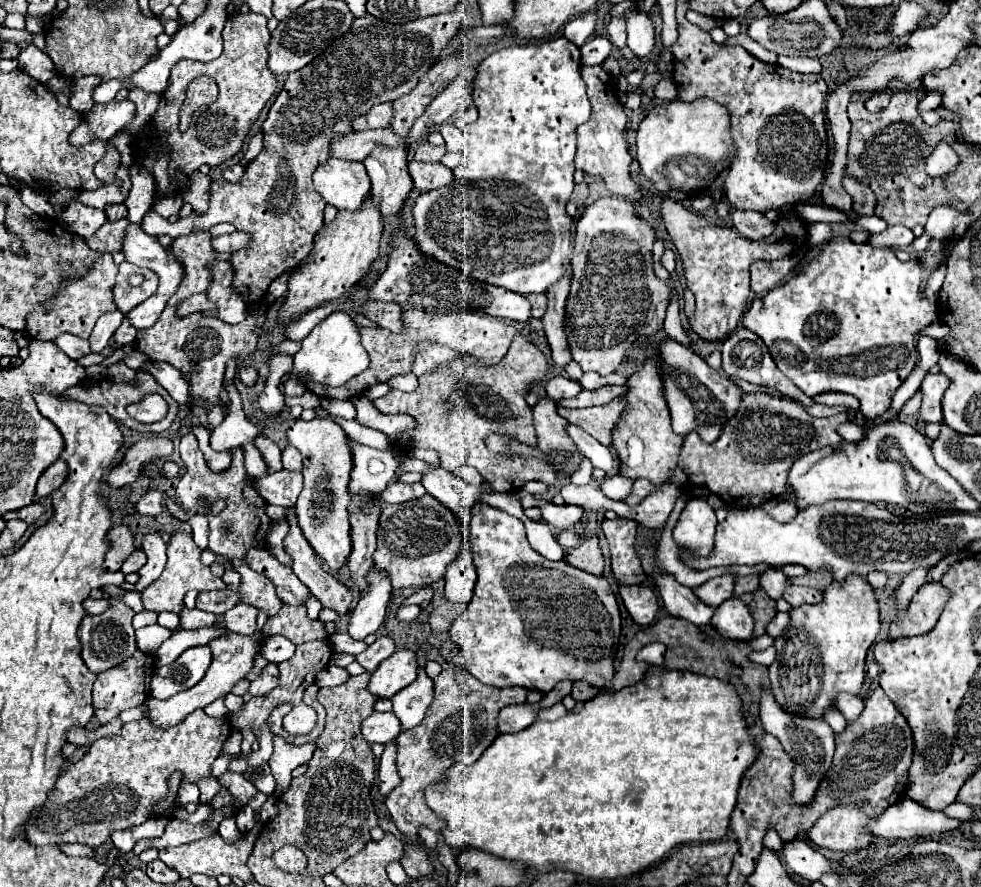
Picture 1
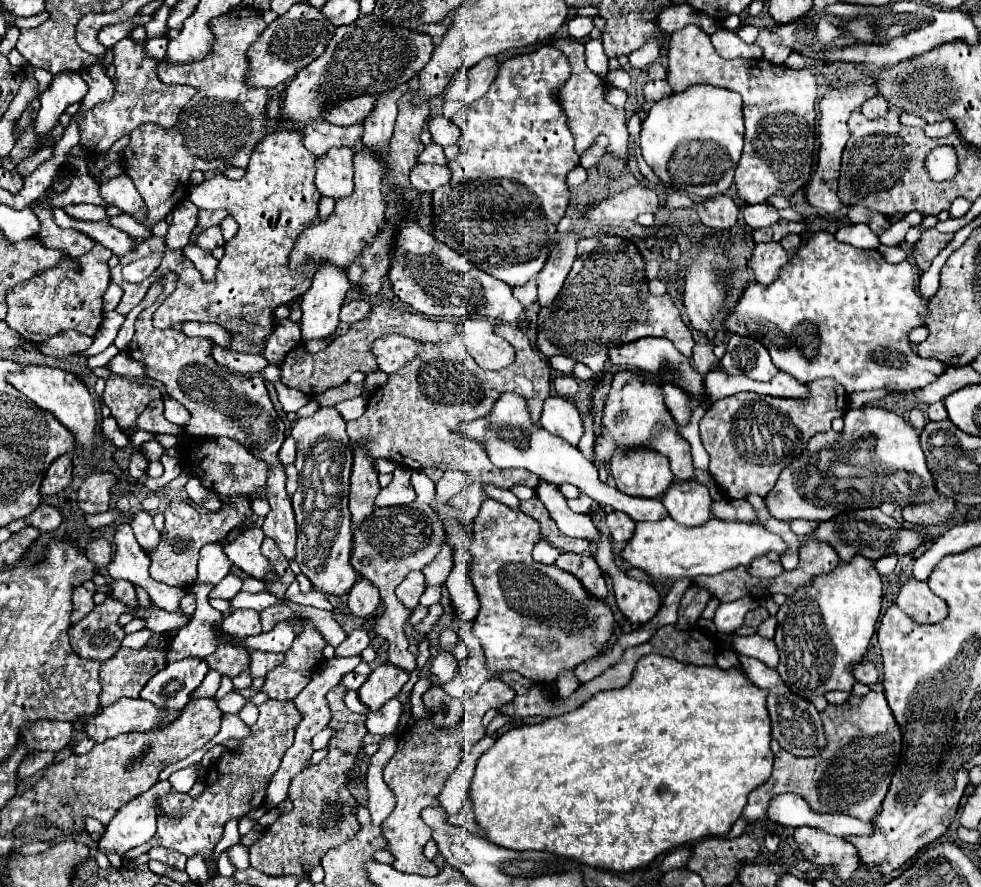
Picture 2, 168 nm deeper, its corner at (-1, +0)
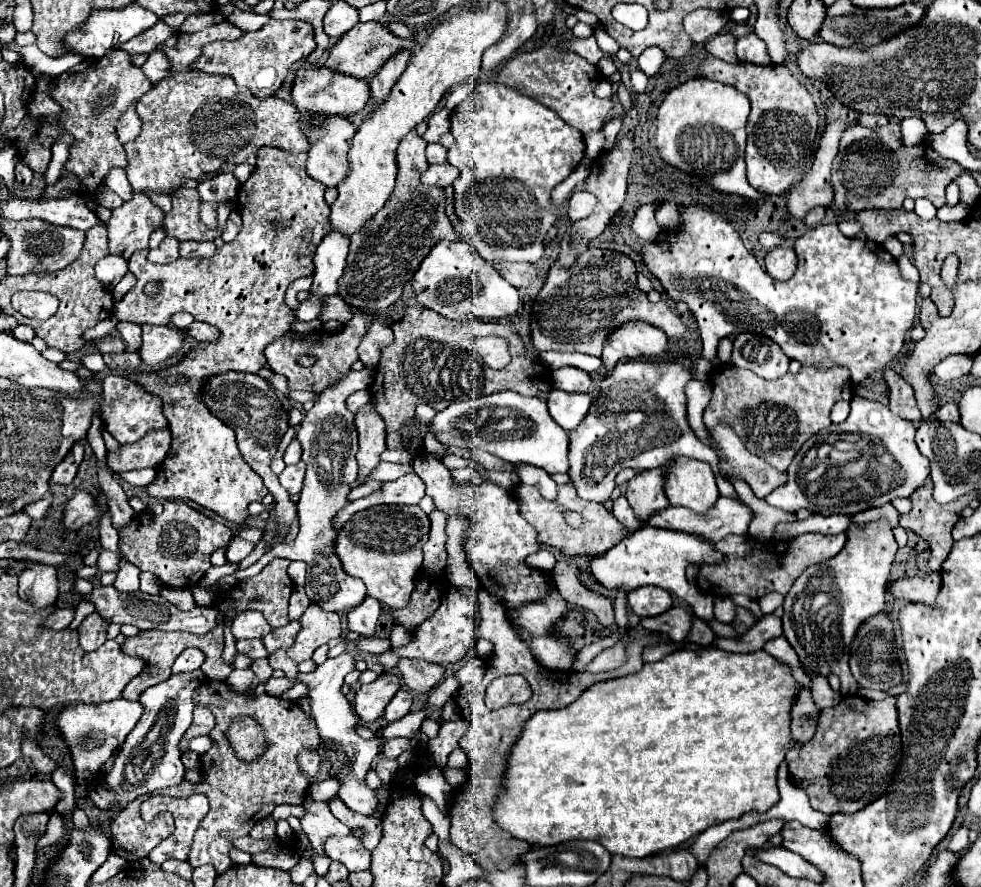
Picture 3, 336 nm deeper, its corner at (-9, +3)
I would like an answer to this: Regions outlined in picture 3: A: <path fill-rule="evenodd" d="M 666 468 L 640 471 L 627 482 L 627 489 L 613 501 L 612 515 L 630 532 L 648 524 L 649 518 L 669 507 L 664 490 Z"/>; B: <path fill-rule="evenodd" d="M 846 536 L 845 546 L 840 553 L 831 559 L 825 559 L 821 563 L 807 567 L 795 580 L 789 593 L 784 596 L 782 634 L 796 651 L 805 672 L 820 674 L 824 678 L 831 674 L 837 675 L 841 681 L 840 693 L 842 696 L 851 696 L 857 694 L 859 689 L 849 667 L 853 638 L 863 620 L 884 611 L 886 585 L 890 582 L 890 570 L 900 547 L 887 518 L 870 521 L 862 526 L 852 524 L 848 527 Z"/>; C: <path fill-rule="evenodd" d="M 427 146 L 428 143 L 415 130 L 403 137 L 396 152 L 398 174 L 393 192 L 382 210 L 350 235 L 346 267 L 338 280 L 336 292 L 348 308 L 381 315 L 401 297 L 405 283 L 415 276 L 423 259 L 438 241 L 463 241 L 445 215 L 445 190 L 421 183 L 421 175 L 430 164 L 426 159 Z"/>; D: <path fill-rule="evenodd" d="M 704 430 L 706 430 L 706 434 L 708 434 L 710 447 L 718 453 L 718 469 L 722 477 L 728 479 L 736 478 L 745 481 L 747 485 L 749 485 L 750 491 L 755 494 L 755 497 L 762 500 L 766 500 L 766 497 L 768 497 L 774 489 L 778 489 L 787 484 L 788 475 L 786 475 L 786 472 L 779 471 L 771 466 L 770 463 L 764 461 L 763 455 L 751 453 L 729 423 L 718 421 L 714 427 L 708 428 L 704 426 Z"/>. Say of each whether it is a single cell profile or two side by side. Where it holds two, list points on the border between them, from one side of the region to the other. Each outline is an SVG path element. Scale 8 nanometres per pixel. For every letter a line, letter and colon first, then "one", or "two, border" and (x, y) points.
A: two, border (624, 492), (632, 513), (641, 524)
B: one
C: one
D: one

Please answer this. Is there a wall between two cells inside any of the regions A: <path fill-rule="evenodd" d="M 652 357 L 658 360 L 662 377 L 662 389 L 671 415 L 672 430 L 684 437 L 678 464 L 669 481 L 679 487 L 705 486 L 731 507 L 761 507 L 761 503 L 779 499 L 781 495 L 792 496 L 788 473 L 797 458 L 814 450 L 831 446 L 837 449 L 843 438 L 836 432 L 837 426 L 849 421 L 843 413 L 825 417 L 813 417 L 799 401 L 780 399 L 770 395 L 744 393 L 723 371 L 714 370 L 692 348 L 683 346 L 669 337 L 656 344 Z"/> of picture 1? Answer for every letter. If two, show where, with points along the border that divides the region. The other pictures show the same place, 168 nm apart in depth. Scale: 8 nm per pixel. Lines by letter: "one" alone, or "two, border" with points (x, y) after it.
A: two, border (744, 393), (736, 411), (713, 441), (704, 441), (694, 430), (684, 437)

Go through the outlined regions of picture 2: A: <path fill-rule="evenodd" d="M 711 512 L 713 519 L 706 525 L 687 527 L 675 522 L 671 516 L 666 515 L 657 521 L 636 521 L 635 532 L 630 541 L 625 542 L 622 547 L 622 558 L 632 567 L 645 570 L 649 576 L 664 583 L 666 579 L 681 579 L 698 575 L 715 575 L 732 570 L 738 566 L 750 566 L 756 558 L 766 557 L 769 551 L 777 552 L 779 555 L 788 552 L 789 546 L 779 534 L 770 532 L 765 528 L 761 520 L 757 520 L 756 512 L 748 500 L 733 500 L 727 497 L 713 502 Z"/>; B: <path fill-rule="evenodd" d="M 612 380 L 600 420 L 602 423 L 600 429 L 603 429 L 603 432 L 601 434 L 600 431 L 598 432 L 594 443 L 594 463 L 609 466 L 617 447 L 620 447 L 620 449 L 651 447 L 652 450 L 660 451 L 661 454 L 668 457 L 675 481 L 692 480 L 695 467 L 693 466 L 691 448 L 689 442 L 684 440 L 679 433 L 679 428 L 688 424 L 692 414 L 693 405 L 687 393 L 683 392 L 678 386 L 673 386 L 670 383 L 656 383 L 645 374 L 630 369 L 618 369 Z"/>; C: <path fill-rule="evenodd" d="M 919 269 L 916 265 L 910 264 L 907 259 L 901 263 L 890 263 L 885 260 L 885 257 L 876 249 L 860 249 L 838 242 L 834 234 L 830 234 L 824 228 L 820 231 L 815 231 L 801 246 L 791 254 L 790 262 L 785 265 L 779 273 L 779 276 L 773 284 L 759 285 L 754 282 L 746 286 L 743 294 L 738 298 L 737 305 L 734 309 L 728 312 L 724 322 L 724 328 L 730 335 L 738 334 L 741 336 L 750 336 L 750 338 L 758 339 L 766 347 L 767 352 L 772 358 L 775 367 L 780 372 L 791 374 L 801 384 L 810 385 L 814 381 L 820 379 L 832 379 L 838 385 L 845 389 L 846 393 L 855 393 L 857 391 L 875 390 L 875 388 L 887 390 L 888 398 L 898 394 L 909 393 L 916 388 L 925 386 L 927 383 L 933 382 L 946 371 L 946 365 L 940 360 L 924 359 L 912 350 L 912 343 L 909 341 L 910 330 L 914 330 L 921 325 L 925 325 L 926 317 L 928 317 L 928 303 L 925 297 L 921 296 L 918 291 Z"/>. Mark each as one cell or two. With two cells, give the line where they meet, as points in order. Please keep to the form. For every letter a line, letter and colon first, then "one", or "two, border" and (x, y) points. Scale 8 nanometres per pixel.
A: two, border (713, 517), (724, 520), (756, 520)
B: two, border (660, 383), (659, 388), (663, 403), (679, 427)
C: one

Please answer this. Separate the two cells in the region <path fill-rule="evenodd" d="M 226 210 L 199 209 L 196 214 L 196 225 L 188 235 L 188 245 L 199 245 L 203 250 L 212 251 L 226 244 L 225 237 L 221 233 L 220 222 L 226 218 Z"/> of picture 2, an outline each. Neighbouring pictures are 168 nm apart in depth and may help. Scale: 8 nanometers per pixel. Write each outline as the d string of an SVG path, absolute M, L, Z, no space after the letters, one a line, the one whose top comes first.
M199 209L198 214L196 214L196 225L192 227L192 232L188 235L188 245L195 246L198 241L198 236L202 232L205 232L207 228L212 226L220 225L220 222L226 218L228 213L226 210L206 210Z
M220 225L207 228L205 232L202 232L201 235L198 236L196 243L200 248L207 251L215 250L215 248L219 248L220 246L224 247L225 244L226 240L225 237L223 237L223 233L221 233Z

